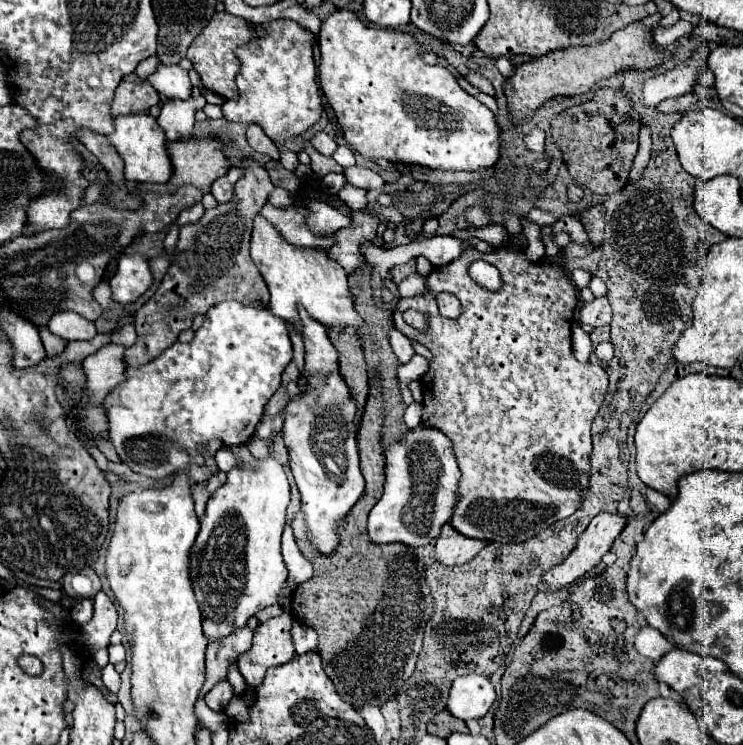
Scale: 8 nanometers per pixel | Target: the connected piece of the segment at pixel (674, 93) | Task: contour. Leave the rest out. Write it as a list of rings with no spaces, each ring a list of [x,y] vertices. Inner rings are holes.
[[[703,44],[687,64],[681,64],[673,70],[667,70],[659,76],[653,76],[645,80],[641,90],[641,102],[647,108],[655,108],[659,102],[667,98],[679,98],[693,90],[693,84],[697,82],[701,70],[707,66],[705,58],[709,54],[709,48]]]

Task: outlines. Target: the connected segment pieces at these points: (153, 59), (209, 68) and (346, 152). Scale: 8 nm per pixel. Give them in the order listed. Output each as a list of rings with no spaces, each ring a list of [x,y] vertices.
[[[153,54],[153,56],[145,58],[143,62],[139,62],[139,66],[137,66],[135,74],[137,74],[141,80],[145,80],[145,78],[147,78],[149,74],[153,74],[159,66],[161,66],[161,60],[159,60],[159,56],[157,56],[157,54]]]
[[[215,12],[209,24],[201,30],[201,34],[187,48],[187,58],[193,62],[197,74],[201,76],[201,84],[225,100],[237,100],[239,92],[235,86],[235,76],[241,70],[241,62],[235,50],[241,48],[243,44],[249,44],[253,38],[259,36],[259,32],[261,30],[255,30],[249,22],[245,22],[239,16],[233,16],[229,12]]]
[[[339,146],[337,152],[333,154],[333,160],[339,164],[339,166],[355,166],[355,154],[349,146]]]

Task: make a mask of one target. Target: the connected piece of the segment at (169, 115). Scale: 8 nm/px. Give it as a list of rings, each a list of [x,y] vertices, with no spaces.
[[[204,96],[189,98],[189,100],[169,100],[161,106],[161,114],[157,118],[159,126],[165,130],[165,138],[169,142],[177,140],[191,140],[193,124],[195,124],[195,110],[207,104]]]

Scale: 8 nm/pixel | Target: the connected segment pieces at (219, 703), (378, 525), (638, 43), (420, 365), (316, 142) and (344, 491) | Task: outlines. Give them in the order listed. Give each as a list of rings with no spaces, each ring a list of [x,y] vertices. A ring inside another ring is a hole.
[[[219,680],[213,686],[213,690],[205,696],[205,702],[211,710],[223,710],[231,698],[233,698],[233,688],[231,688],[229,680]]]
[[[409,430],[385,452],[385,490],[369,512],[367,534],[373,544],[399,542],[405,546],[425,546],[433,542],[441,526],[449,520],[453,502],[457,502],[459,468],[451,442],[439,430]]]
[[[633,22],[623,30],[611,34],[607,42],[595,46],[569,46],[565,50],[555,50],[545,56],[533,58],[515,68],[515,76],[507,78],[505,94],[509,100],[509,110],[515,116],[515,122],[521,122],[549,98],[555,96],[581,96],[593,90],[601,80],[623,72],[623,70],[651,70],[669,60],[665,48],[659,48],[653,42],[655,28],[645,28],[641,22]]]
[[[415,354],[415,356],[411,358],[411,362],[409,362],[409,364],[399,366],[397,376],[401,378],[401,382],[419,380],[419,378],[427,372],[427,368],[429,368],[429,360],[427,360],[427,358],[423,358],[423,356],[419,356],[419,354]]]
[[[317,132],[317,134],[311,138],[311,142],[313,142],[313,146],[315,146],[323,156],[331,156],[331,154],[335,152],[335,148],[337,148],[335,140],[333,140],[327,132]]]
[[[301,310],[301,322],[305,342],[303,374],[309,376],[309,388],[285,408],[283,434],[289,450],[289,466],[301,492],[301,512],[307,534],[313,548],[321,556],[329,556],[339,546],[339,524],[365,490],[357,454],[357,408],[349,398],[349,388],[337,374],[337,350],[329,342],[327,330],[309,318],[305,310]]]

